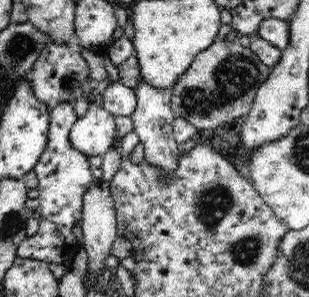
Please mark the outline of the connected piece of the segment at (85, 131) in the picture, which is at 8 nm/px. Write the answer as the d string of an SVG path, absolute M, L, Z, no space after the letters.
M108 81L95 84L95 92L89 102L88 111L85 116L77 119L71 128L69 139L85 155L105 154L117 137L116 116L105 110L99 103L101 93L108 86Z

